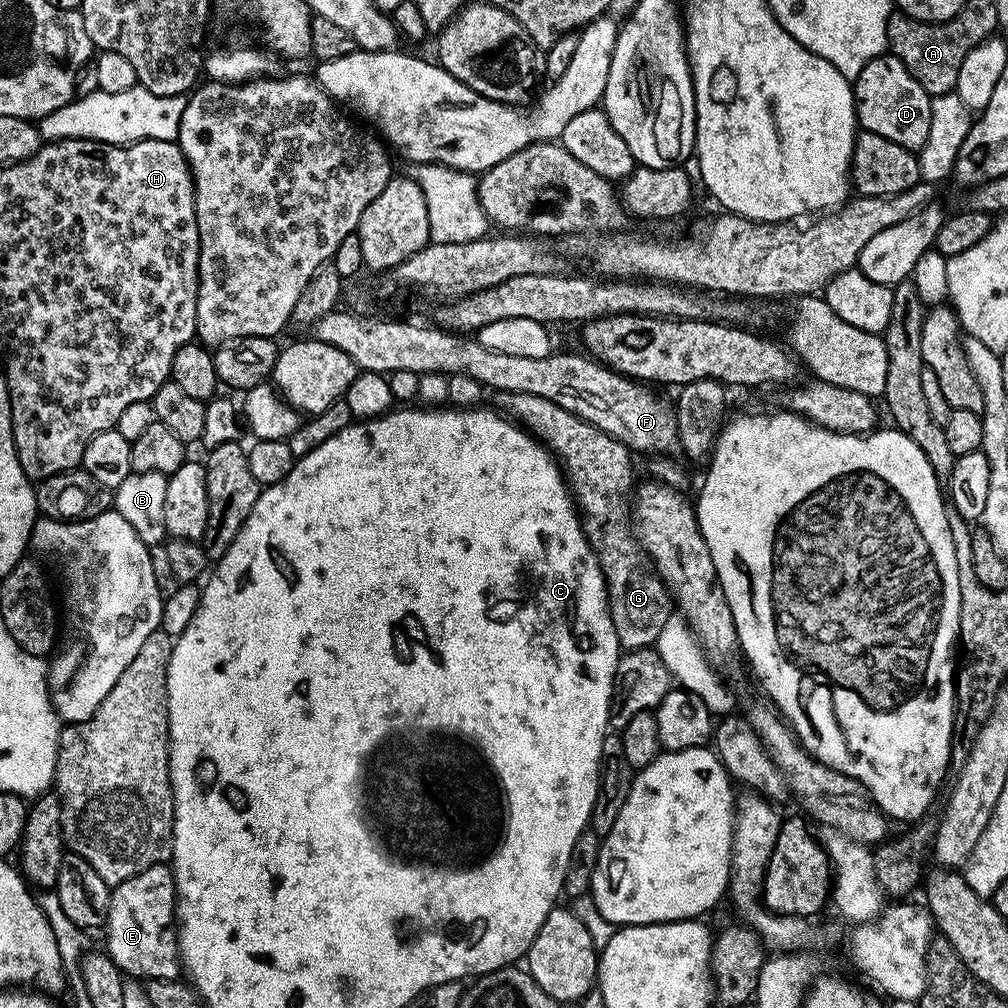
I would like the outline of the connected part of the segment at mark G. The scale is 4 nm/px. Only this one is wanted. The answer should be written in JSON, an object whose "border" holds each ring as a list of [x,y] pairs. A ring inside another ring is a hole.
{"border":[[[497,392],[494,399],[497,404],[495,407],[503,415],[519,422],[525,432],[532,433],[556,457],[560,471],[564,473],[568,490],[572,493],[576,511],[580,513],[580,527],[584,529],[584,537],[588,539],[588,545],[592,547],[592,553],[600,563],[608,587],[608,613],[614,622],[614,634],[618,634],[621,649],[653,647],[658,634],[662,634],[662,626],[666,626],[666,622],[674,615],[674,601],[663,578],[652,567],[651,560],[644,555],[644,550],[632,531],[630,497],[634,492],[633,453],[620,440],[615,440],[610,434],[598,430],[598,426],[578,418],[578,414],[570,414],[570,410],[562,410],[562,406],[549,402],[547,398],[538,398],[538,394]]]}

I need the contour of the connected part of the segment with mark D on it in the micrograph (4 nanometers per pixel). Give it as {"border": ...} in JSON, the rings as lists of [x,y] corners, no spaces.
{"border":[[[885,54],[876,56],[854,77],[856,98],[856,118],[859,127],[865,132],[882,134],[898,146],[919,150],[930,134],[933,97],[906,70],[897,56]]]}

